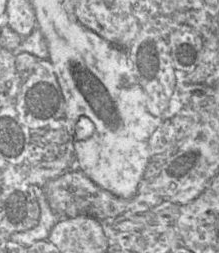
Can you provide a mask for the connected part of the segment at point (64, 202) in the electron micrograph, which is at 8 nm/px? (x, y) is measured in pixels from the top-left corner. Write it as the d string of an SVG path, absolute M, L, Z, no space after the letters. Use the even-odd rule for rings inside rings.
M73 168L49 180L42 188L50 208L62 218L89 216L99 221L112 220L111 226L116 231L141 232L154 224L150 210L164 201L150 188L150 181L142 179L137 193L132 198L125 199L102 189L78 168Z

